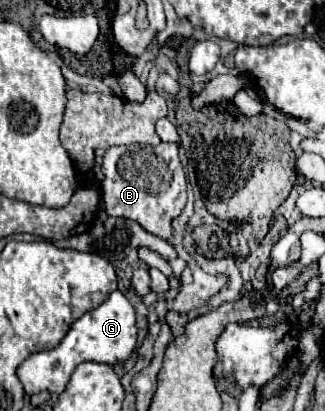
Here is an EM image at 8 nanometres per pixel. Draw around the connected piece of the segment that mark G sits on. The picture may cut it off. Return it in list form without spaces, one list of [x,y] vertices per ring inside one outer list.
[[[113,291],[109,299],[99,305],[97,309],[85,313],[81,319],[77,319],[65,339],[51,351],[41,351],[29,355],[17,369],[17,377],[25,387],[25,393],[35,395],[41,391],[49,393],[63,393],[65,385],[69,383],[69,375],[75,371],[75,367],[83,361],[95,361],[95,363],[107,363],[115,365],[119,361],[127,361],[131,351],[137,343],[137,325],[135,325],[135,309],[127,301],[127,297],[121,291]]]

